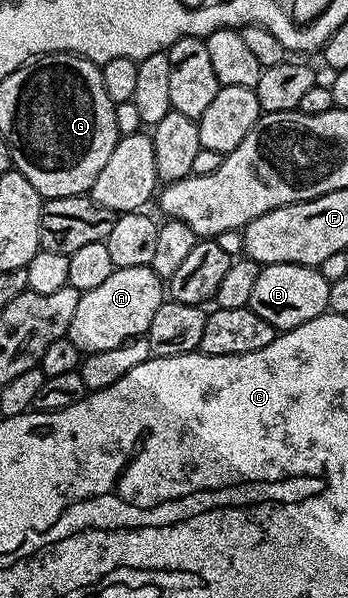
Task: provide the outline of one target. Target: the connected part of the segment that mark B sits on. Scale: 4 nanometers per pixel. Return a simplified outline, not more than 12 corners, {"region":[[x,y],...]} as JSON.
{"region":[[261,265],[248,309],[277,332],[328,310],[319,269]]}

